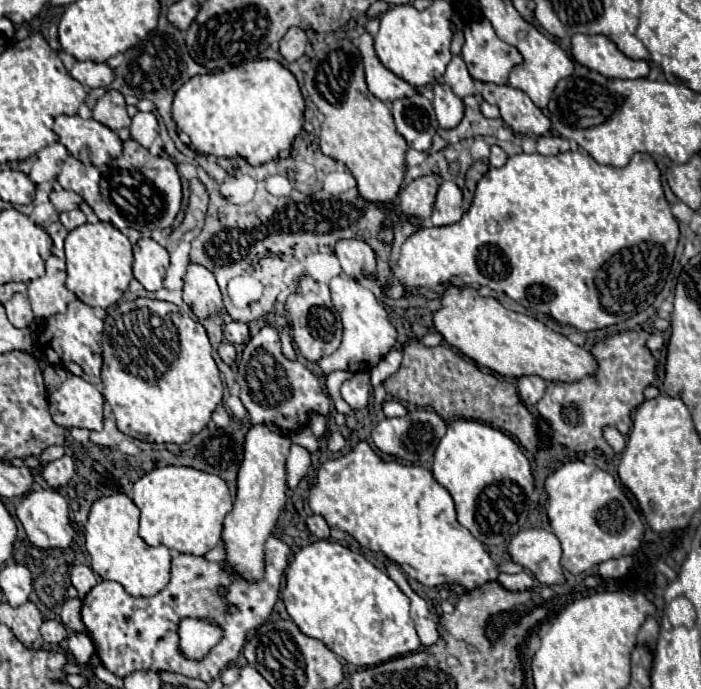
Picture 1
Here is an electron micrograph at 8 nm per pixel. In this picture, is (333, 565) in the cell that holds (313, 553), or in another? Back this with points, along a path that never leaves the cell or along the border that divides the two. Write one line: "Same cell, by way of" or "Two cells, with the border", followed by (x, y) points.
Same cell, by way of (326, 566)

